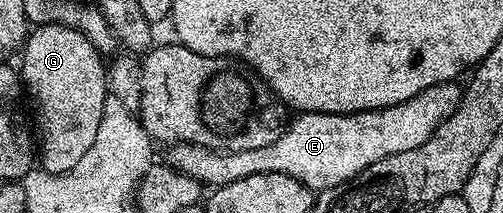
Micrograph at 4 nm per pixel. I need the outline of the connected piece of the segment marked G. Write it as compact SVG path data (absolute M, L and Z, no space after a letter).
M60 23L36 26L23 41L22 55L21 83L34 106L39 106L35 111L39 118L37 159L42 170L60 175L85 157L97 137L101 109L109 94L105 59L80 31Z

